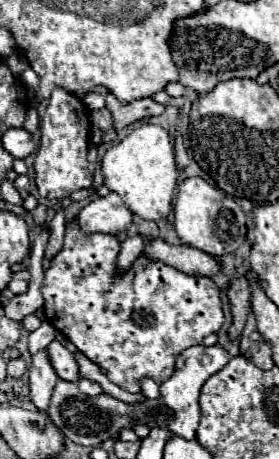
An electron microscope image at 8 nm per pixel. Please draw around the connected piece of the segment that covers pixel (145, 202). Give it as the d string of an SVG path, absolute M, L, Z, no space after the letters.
M141 125L131 131L121 143L113 145L105 153L101 171L107 189L115 191L125 201L127 209L131 209L131 213L147 221L159 221L169 215L171 199L177 187L177 167L169 133L163 127Z

